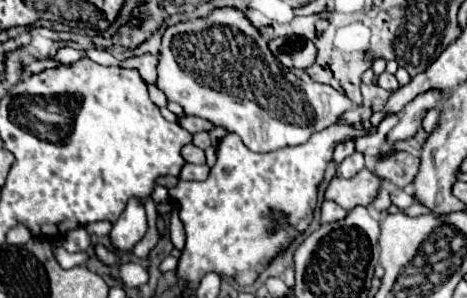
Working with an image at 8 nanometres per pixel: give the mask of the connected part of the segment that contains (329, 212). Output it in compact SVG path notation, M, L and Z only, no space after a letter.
M323 201L321 205L321 223L333 223L333 221L339 221L347 215L345 209L341 209L337 203L333 201Z

